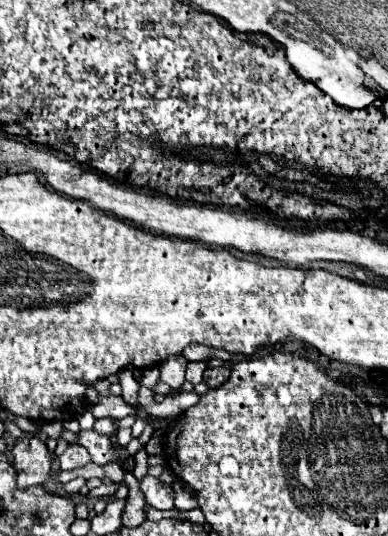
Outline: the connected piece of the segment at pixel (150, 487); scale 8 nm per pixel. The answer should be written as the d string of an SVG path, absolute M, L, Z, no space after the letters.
M147 475L141 481L141 489L143 489L145 499L151 507L155 507L155 509L171 509L173 507L173 489L161 487L155 477Z

